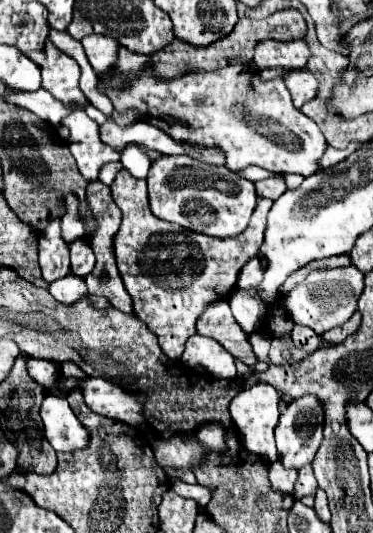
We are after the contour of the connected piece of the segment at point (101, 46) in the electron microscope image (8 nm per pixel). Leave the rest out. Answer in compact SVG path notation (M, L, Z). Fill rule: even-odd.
M87 35L87 37L83 37L81 43L83 43L87 59L97 75L115 63L117 47L119 47L119 43L115 39L107 37L107 35Z

